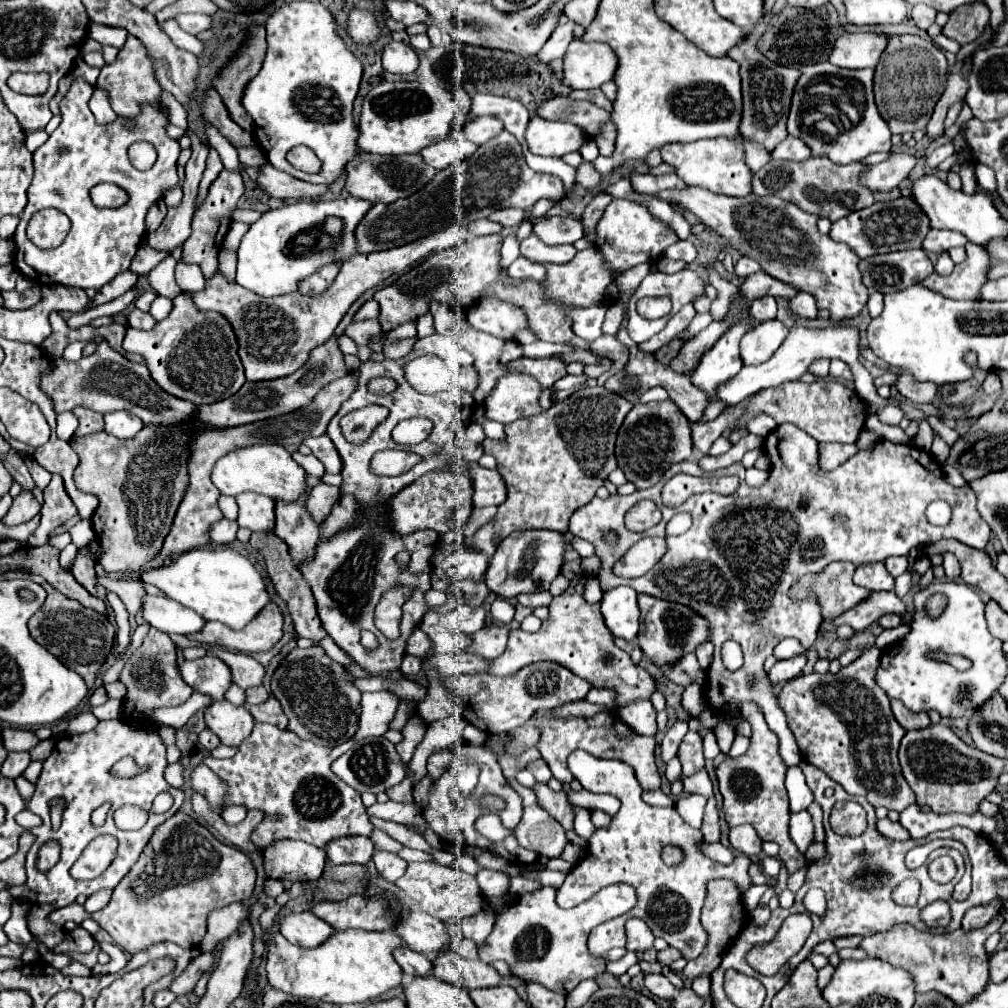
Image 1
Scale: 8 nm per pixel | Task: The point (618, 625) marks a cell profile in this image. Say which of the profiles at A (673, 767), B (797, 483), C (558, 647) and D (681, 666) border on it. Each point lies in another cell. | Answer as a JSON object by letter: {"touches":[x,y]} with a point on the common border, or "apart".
{"A":"apart","B":{"touches":[623,585]},"C":{"touches":[604,621]},"D":"apart"}

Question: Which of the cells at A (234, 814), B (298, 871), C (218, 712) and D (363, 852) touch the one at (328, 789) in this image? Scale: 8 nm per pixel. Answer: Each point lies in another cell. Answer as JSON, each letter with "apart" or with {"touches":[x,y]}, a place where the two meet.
{"A":{"touches":[234,805]},"B":{"touches":[294,839]},"C":{"touches":[248,735]},"D":{"touches":[332,839]}}

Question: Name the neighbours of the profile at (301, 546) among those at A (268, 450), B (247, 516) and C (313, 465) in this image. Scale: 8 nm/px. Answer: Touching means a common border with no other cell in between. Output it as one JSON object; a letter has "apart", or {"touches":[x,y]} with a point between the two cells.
{"A":{"touches":[295,498]},"B":{"touches":[274,514]},"C":{"touches":[313,475]}}

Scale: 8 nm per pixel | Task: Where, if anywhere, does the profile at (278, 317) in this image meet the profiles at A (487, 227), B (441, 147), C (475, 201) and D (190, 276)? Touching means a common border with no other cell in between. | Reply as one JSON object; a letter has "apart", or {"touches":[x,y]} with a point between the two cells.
{"A":{"touches":[470,229]},"B":"apart","C":{"touches":[413,240]},"D":{"touches":[202,289]}}

